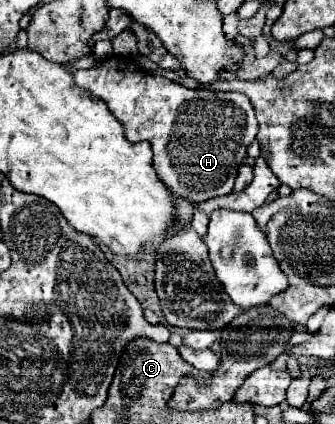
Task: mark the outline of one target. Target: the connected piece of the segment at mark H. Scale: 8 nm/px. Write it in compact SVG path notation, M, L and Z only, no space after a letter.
M107 58L103 66L75 72L77 86L89 90L95 98L103 100L111 114L123 124L129 142L149 142L153 148L153 168L161 182L173 196L189 202L205 202L233 190L237 170L247 154L247 146L257 136L257 120L253 104L245 94L215 92L215 90L189 90L163 76L145 74L129 58Z

